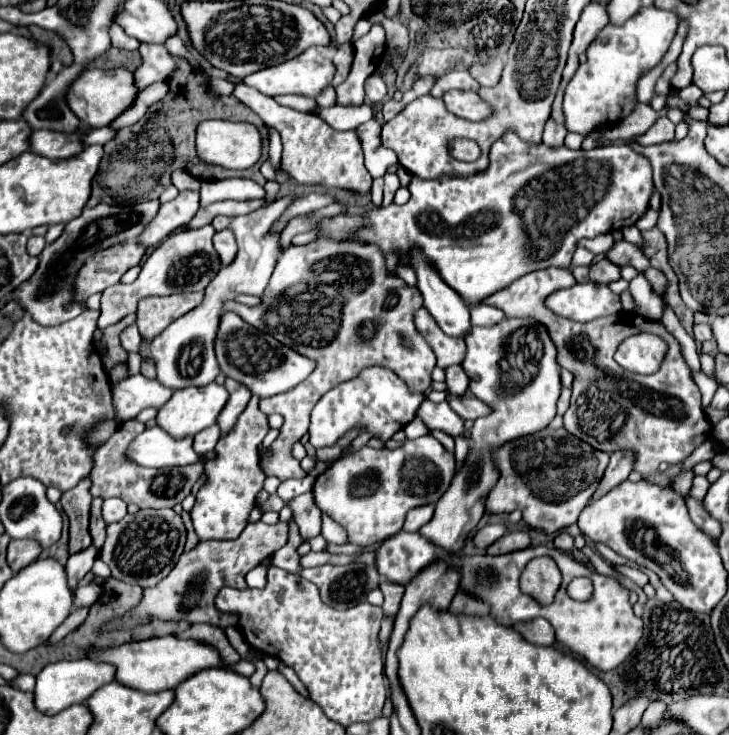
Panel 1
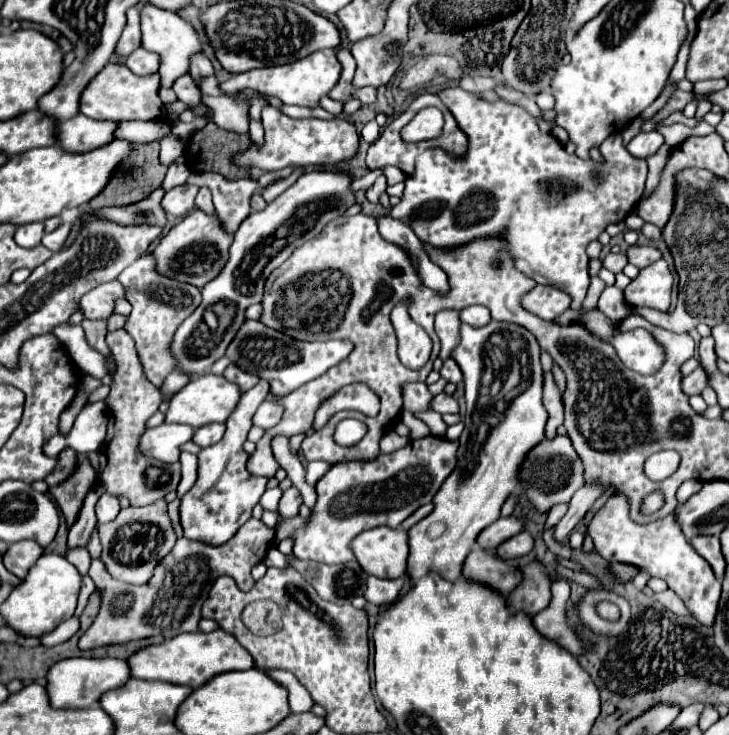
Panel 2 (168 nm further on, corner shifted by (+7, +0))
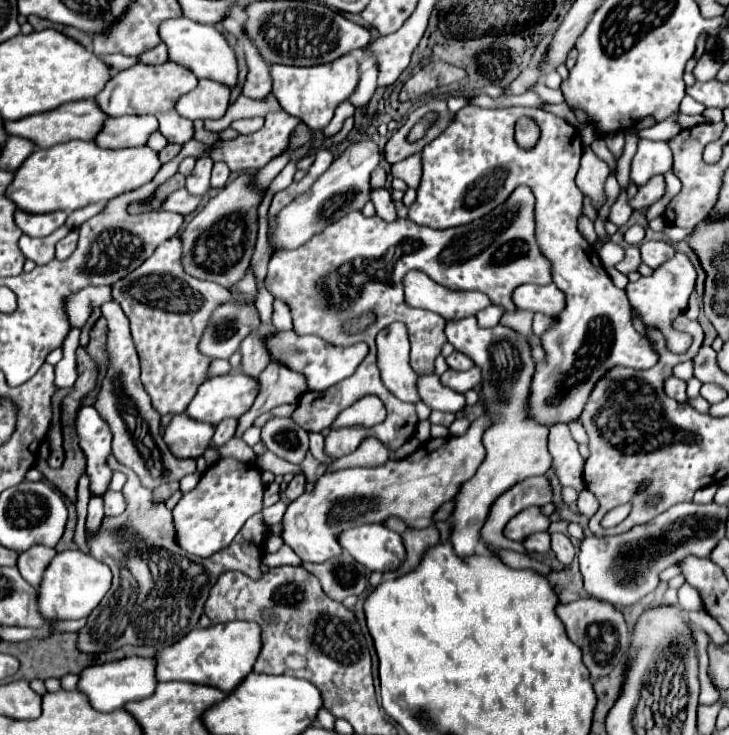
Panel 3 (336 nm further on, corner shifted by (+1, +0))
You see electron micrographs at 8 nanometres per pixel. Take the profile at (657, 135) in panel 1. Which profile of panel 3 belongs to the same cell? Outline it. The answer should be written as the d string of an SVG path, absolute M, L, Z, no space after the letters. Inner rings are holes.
M638 141L638 153L632 159L630 179L644 185L652 175L662 175L672 169L672 151L666 141Z

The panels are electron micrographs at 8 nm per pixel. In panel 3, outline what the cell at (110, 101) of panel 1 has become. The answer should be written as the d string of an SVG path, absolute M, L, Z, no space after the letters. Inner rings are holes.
M166 61L162 65L132 65L120 73L116 73L106 87L96 95L98 107L108 117L122 117L122 115L154 115L160 123L160 131L168 143L184 145L194 139L194 125L190 119L184 119L176 113L174 103L180 95L190 93L198 85L198 79L180 65Z

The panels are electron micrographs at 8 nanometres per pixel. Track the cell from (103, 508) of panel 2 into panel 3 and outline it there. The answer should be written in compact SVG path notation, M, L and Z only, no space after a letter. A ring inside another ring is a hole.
M108 491L104 495L104 515L106 517L116 517L116 515L124 513L124 509L126 509L126 501L124 501L122 493Z

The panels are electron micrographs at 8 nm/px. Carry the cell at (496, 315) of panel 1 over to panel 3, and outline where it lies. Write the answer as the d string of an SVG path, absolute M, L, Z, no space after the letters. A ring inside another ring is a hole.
M490 305L490 307L482 309L482 311L478 311L478 315L476 315L478 325L480 325L480 327L494 327L494 325L500 323L502 313L504 313L504 311L502 311L498 305Z

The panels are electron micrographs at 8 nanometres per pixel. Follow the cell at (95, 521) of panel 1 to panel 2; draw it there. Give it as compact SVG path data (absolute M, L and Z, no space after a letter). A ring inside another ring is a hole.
M80 453L74 473L66 481L62 481L60 485L50 487L50 493L58 501L62 513L66 517L68 527L72 527L72 523L76 521L80 507L82 507L82 501L84 501L84 495L92 489L94 481L96 481L96 473L94 473L88 457Z

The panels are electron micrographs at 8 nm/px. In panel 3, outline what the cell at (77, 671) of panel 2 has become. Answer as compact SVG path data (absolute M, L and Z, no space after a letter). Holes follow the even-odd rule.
M126 657L120 661L110 661L110 663L94 663L78 675L78 691L84 693L90 701L90 705L96 711L114 711L122 709L124 703L128 701L140 701L150 697L154 693L156 677L154 677L154 659L142 659L142 657Z

